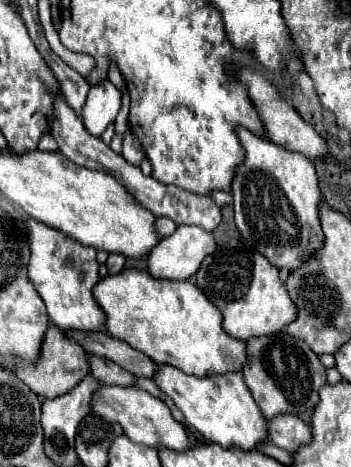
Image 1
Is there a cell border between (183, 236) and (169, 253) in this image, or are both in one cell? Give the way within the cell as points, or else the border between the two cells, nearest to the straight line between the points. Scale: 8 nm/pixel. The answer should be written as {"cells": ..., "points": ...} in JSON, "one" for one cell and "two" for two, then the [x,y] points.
{"cells":"one","points":[[177,244]]}

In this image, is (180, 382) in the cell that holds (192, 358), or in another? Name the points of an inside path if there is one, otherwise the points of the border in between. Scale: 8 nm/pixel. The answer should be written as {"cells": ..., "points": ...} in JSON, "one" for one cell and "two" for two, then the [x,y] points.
{"cells":"two","points":[[157,366],[165,364],[174,365],[174,367],[182,369],[182,371],[185,371],[186,373],[197,376],[224,374],[236,371],[241,372]]}

